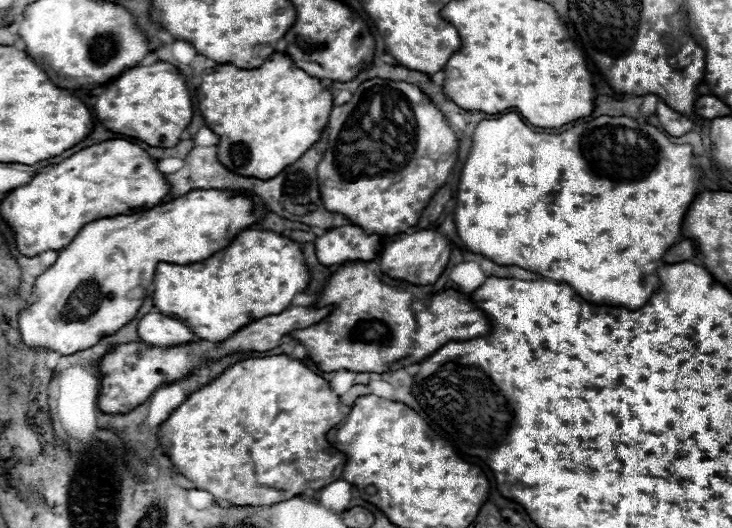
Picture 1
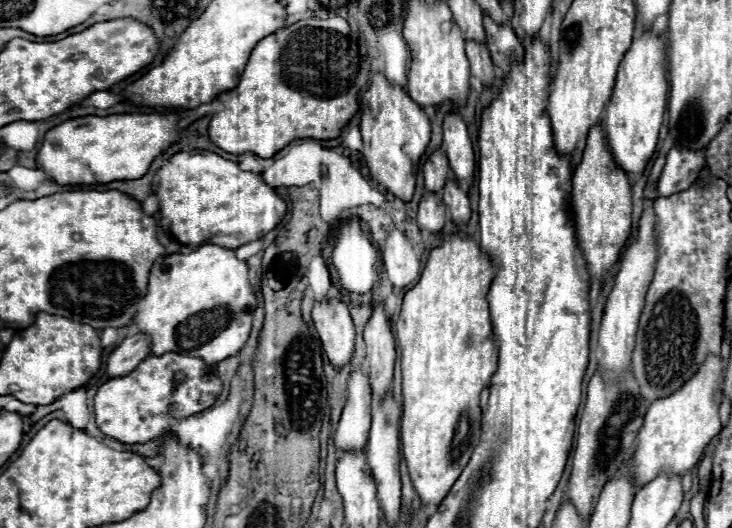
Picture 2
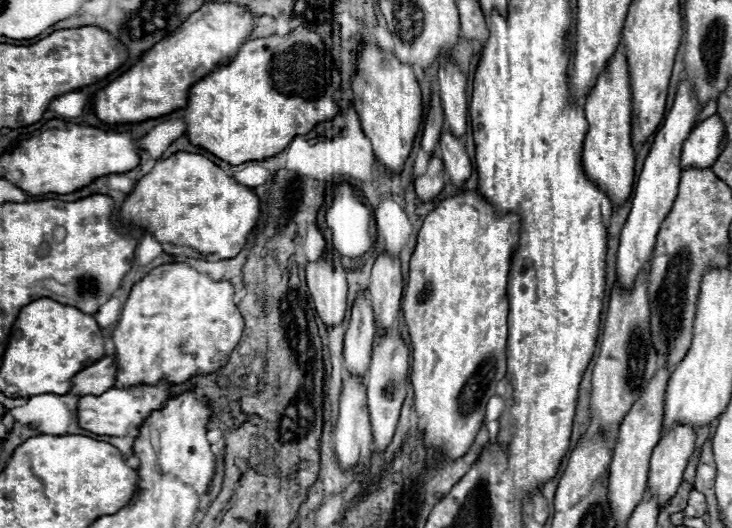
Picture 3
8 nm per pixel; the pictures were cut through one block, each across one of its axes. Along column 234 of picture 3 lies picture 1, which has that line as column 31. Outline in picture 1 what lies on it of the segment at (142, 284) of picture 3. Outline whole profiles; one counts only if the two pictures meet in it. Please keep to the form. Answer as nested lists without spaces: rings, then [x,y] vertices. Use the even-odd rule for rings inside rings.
[[[192,190],[172,202],[164,202],[146,212],[138,214],[120,214],[114,218],[102,218],[88,222],[78,236],[60,252],[58,260],[36,278],[34,294],[38,300],[32,302],[18,316],[18,328],[22,340],[36,348],[56,350],[60,354],[74,354],[86,350],[100,342],[104,336],[114,334],[126,326],[138,314],[144,298],[152,292],[152,280],[156,266],[160,262],[172,264],[194,264],[206,260],[214,252],[226,248],[242,230],[252,228],[256,222],[264,220],[268,208],[264,202],[246,190]]]

